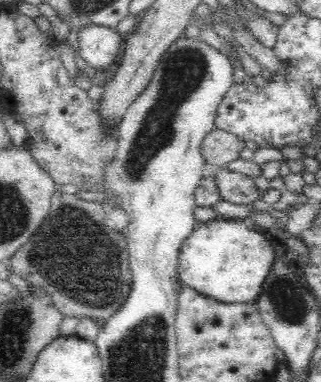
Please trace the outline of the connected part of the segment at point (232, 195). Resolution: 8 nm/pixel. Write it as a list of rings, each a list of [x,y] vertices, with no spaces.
[[[223,166],[215,171],[213,182],[224,201],[235,205],[253,203],[258,199],[258,190],[253,179]]]

